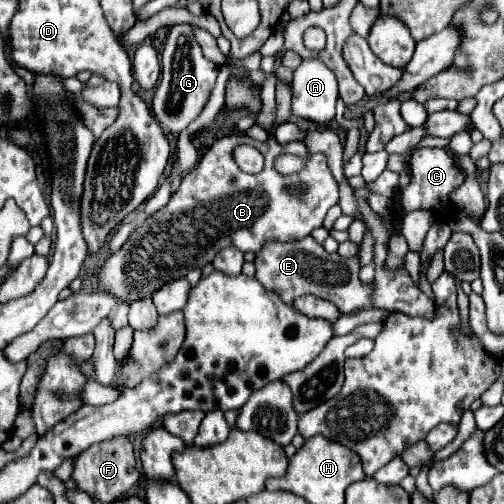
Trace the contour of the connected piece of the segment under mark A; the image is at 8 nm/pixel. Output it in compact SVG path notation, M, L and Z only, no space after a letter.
M302 60L294 70L292 114L316 124L328 124L336 114L336 76L318 60Z

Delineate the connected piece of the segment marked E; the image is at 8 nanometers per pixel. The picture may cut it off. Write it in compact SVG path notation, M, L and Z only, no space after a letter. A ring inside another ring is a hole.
M306 236L296 242L268 242L254 260L256 280L266 288L276 292L286 304L292 304L302 294L314 294L318 298L326 298L334 302L344 314L352 314L356 310L368 308L372 302L372 286L360 280L360 254L348 260L340 258L340 254L328 254L312 236Z

